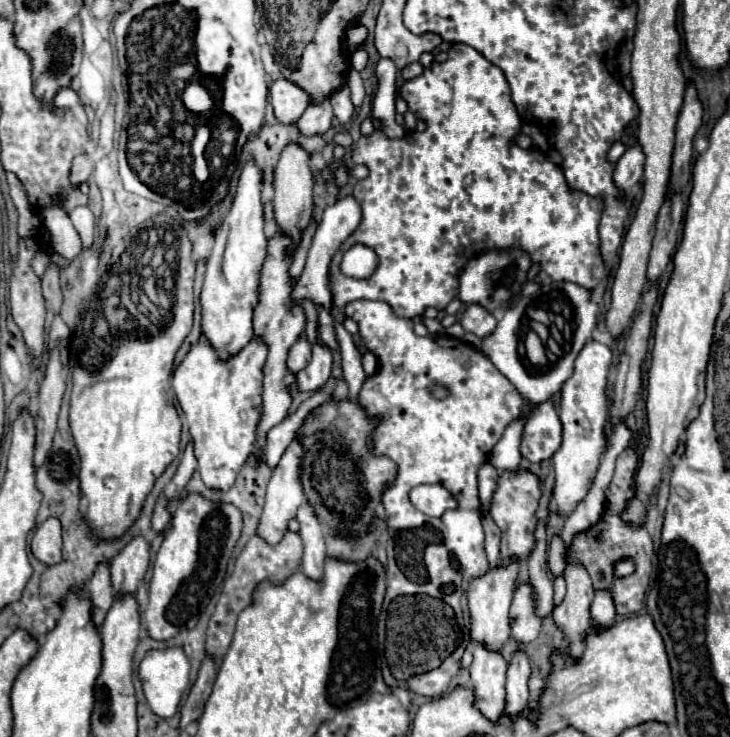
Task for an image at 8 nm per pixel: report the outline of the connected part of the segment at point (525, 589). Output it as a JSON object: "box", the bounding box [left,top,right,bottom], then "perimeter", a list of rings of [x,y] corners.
{"box":[510,581,542,647],"perimeter":[[[530,581],[520,583],[520,587],[514,593],[510,617],[512,617],[512,637],[524,647],[528,641],[536,639],[542,627],[542,617],[536,615],[536,605],[534,601],[534,587]]]}

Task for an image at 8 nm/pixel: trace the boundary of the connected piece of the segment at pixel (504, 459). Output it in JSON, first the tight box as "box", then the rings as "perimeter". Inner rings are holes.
{"box":[490,421,524,469],"perimeter":[[[514,421],[508,425],[508,429],[504,431],[504,435],[500,437],[500,441],[494,445],[492,449],[492,457],[490,463],[498,469],[518,469],[522,455],[520,455],[520,437],[522,437],[522,429],[524,425],[520,421]]]}

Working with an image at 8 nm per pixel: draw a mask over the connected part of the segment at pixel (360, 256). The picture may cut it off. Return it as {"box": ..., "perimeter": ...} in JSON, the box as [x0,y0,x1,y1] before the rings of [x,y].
{"box":[342,245,378,279],"perimeter":[[[354,245],[344,253],[342,259],[342,273],[348,277],[356,277],[356,279],[364,279],[368,275],[374,273],[378,265],[378,257],[376,253],[366,247],[366,245]]]}

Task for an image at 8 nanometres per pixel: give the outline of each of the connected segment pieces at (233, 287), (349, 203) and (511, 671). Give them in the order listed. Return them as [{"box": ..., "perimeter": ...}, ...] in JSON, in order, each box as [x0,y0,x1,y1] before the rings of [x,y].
[{"box":[200,159,266,359],"perimeter":[[[248,159],[242,167],[232,205],[215,234],[214,247],[206,262],[204,287],[200,295],[202,333],[210,339],[220,359],[232,357],[254,337],[252,313],[258,303],[258,275],[266,257],[264,203],[260,193],[262,171],[254,159]]]},{"box":[292,195,362,309],"perimeter":[[[346,195],[346,197],[338,199],[332,207],[326,207],[326,211],[322,215],[322,221],[318,223],[312,247],[308,251],[308,261],[306,261],[304,273],[298,277],[296,287],[292,291],[292,299],[302,301],[306,297],[312,303],[330,309],[330,305],[332,305],[332,297],[330,297],[330,291],[328,291],[328,267],[330,267],[330,261],[332,261],[334,253],[338,251],[338,247],[346,241],[346,237],[360,225],[360,221],[362,221],[362,207],[358,205],[358,199],[354,195]]]},{"box":[506,649,530,717],"perimeter":[[[516,649],[506,671],[506,713],[512,717],[528,705],[530,671],[530,657],[524,649]]]}]

